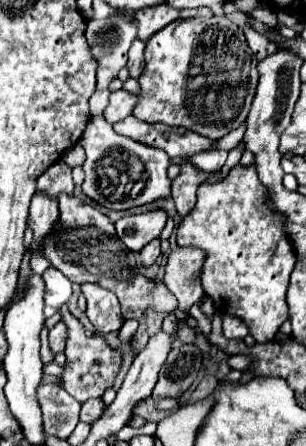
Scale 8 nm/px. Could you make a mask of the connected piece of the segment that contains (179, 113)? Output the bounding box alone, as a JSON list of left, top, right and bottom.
[133,16,259,140]

